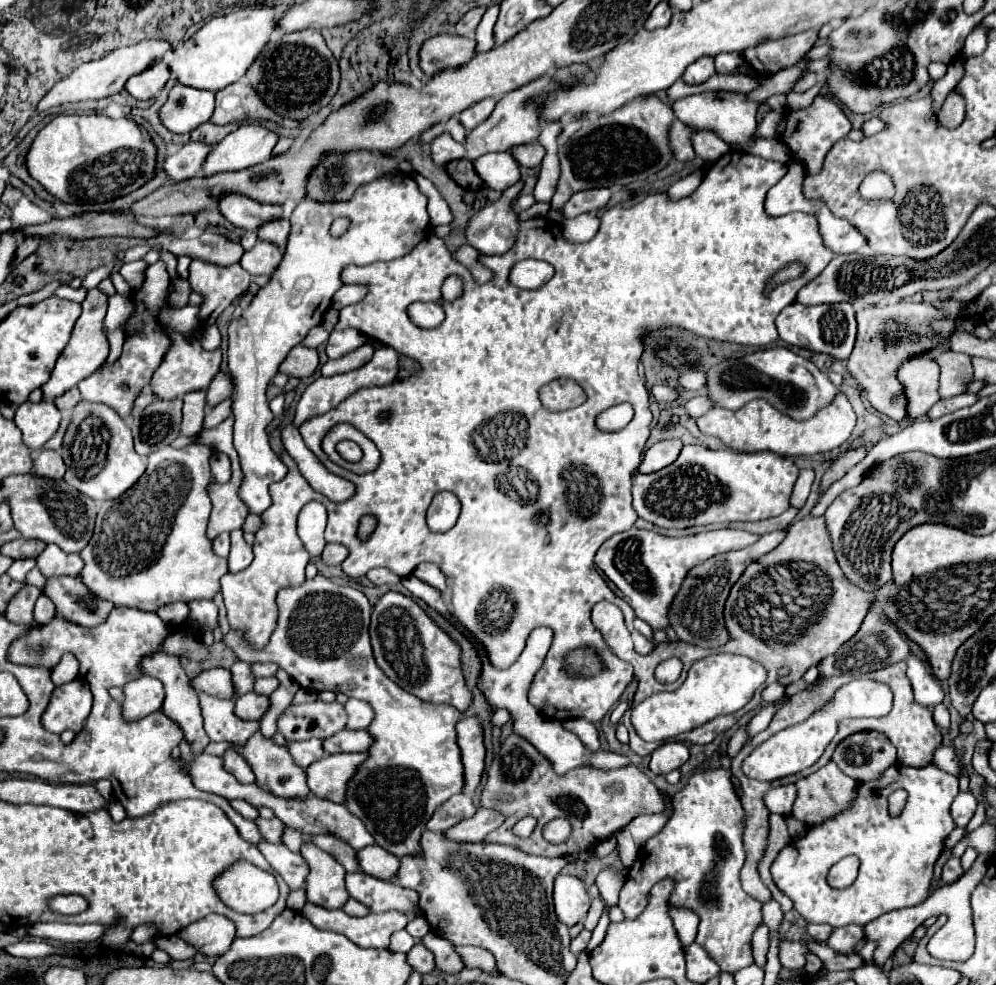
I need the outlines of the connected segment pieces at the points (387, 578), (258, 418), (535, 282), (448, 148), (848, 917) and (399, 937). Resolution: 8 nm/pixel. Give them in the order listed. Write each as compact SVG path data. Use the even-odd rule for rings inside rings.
M378 568L378 570L370 570L370 582L374 582L376 586L382 586L382 584L398 584L400 578L394 576L390 570L384 570L384 568Z
M396 172L388 178L362 184L362 188L346 202L318 204L316 200L304 200L292 212L292 228L282 262L276 272L272 272L270 282L256 292L242 316L228 326L228 374L234 384L230 398L236 420L234 448L240 456L244 474L238 496L248 506L250 514L262 514L270 506L268 486L282 480L288 472L268 444L266 426L274 418L266 398L268 382L276 376L286 354L306 338L310 328L322 322L332 296L344 286L342 270L346 266L388 262L408 254L424 240L430 230L426 204L428 196L420 192L416 180L410 174ZM342 216L350 220L350 228L334 238L330 236L330 224Z
M526 259L518 262L510 271L510 283L532 290L541 287L554 275L554 268L544 261Z
M448 132L436 136L430 146L432 146L432 160L434 160L434 164L438 164L438 166L444 166L444 164L450 162L450 160L460 160L460 158L464 158L464 154L466 154L464 146L458 144L458 142L454 142Z
M892 764L892 768L886 768L880 778L868 780L858 784L856 798L850 802L850 806L840 812L838 816L832 816L830 820L822 820L822 824L806 826L806 832L798 838L792 838L792 842L778 852L770 872L774 878L774 884L794 902L794 908L806 922L822 922L832 926L846 926L846 924L868 924L870 920L898 908L910 908L922 904L932 888L932 876L934 876L934 864L940 858L944 850L944 842L950 836L950 832L956 828L952 816L950 816L950 804L954 802L958 788L958 778L950 772L944 772L936 764L930 764L926 768L910 768L904 764ZM904 788L908 793L906 807L897 817L888 814L888 796ZM844 856L858 856L860 858L860 872L854 884L846 890L836 890L826 882L826 876L830 868L842 860Z
M406 930L394 932L390 938L390 950L394 952L408 952L412 946L414 946L414 938Z

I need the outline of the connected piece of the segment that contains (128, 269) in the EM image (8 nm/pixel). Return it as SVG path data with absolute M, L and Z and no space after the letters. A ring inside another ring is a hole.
M142 260L128 262L120 268L120 276L130 284L132 290L136 290L136 288L140 288L140 284L144 280L144 270L146 270L146 264Z

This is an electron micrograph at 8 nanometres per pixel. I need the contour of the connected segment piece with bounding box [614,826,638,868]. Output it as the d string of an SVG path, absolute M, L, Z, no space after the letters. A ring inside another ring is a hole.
M626 826L626 828L622 828L622 830L618 830L614 836L616 836L616 840L618 840L618 854L620 854L620 862L622 862L626 868L630 868L630 866L632 866L632 862L636 860L636 852L638 852L638 848L636 848L636 844L632 842L632 836L630 836L628 826Z

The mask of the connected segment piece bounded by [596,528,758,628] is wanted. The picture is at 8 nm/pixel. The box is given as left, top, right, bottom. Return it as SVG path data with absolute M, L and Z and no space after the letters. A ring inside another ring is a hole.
M630 528L622 534L610 536L606 542L596 552L596 566L612 580L618 590L630 600L630 606L634 608L636 616L648 622L652 628L666 628L668 626L668 608L678 592L684 576L692 566L728 552L736 548L744 548L758 540L756 534L744 532L744 530L734 530L734 528L722 528L722 530L706 530L694 536L682 536L682 538L668 538L662 534L656 534L652 530L638 530ZM628 560L640 560L638 566L636 562ZM656 566L656 568L654 568ZM638 574L638 576L636 576Z

